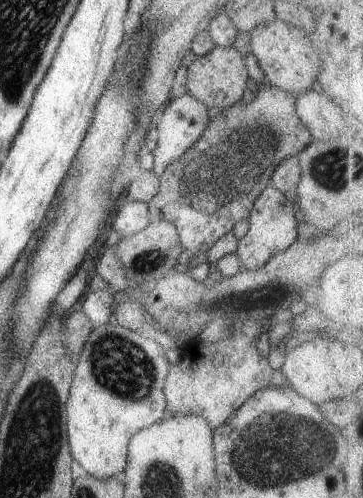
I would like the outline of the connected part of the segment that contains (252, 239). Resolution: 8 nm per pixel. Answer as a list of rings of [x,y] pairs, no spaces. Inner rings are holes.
[[[271,186],[266,187],[257,196],[254,206],[249,214],[249,230],[247,234],[237,241],[237,259],[241,269],[262,268],[274,255],[287,249],[289,245],[296,242],[297,222],[293,217],[295,205],[289,203],[284,194],[275,190]]]

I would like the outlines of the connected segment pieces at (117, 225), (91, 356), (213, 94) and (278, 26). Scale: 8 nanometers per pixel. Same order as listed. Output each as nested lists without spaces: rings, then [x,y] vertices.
[[[120,200],[109,229],[119,236],[128,236],[140,232],[149,223],[148,207],[145,203]]]
[[[114,321],[93,327],[90,331],[75,362],[65,406],[66,436],[70,456],[90,476],[107,479],[124,471],[129,438],[139,428],[161,420],[161,414],[165,408],[161,386],[169,366],[163,354],[164,349],[159,344],[144,337],[141,332],[128,330],[127,327],[121,327]]]
[[[215,46],[208,54],[196,57],[187,66],[185,91],[207,109],[221,112],[241,99],[243,90],[246,88],[246,80],[247,74],[243,64],[243,56],[233,47]]]
[[[276,19],[260,23],[249,30],[249,34],[250,52],[257,58],[265,81],[293,96],[317,88],[315,81],[321,70],[321,62],[310,44],[308,34]]]

